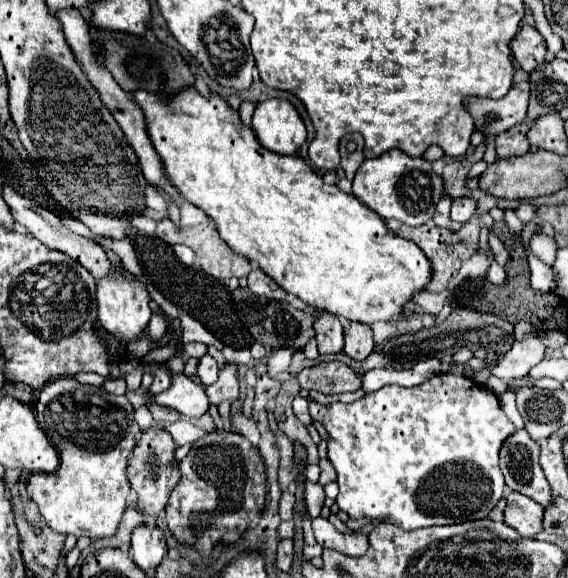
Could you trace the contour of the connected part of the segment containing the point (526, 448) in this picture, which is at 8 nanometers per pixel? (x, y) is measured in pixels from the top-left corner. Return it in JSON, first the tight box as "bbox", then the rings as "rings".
{"bbox":[500,429,552,507],"rings":[[[524,429],[516,431],[500,449],[500,469],[512,491],[518,491],[542,507],[548,507],[552,505],[552,491],[538,465],[538,453],[540,447],[528,437],[528,433]]]}

